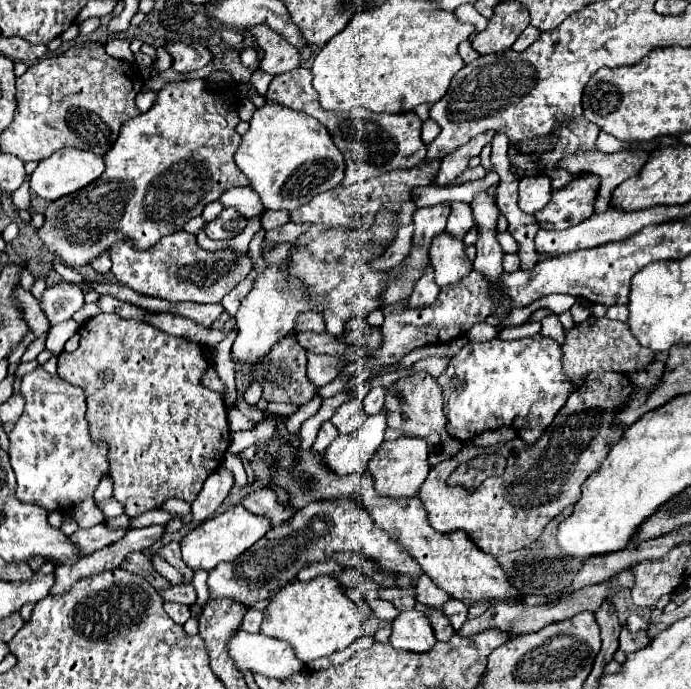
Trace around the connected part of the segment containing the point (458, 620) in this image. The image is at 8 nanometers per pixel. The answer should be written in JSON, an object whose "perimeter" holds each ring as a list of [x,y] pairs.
{"perimeter":[[[457,600],[457,602],[447,602],[447,604],[443,606],[443,612],[447,614],[451,626],[453,626],[455,630],[461,630],[461,626],[463,626],[465,620],[467,620],[467,606],[461,604],[459,600]]]}

